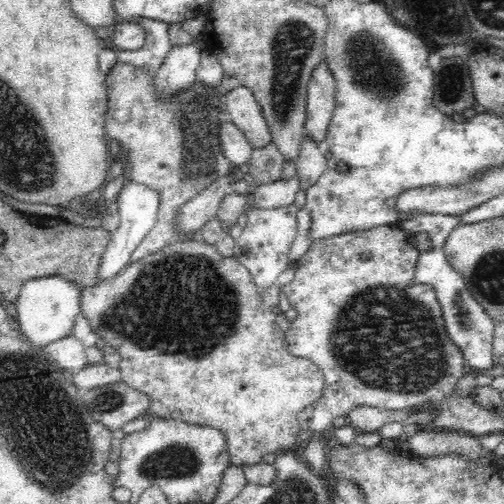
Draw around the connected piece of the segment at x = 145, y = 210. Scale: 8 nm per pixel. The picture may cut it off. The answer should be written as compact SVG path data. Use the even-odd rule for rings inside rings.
M128 180L117 196L117 207L119 210L120 226L110 236L108 246L102 252L100 258L99 282L108 282L117 276L121 268L129 264L134 249L142 242L142 239L153 229L157 221L157 212L160 204L159 194L146 185L138 184Z

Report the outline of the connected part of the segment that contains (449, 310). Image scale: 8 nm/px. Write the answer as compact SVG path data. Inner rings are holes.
M432 247L419 254L416 266L416 284L432 286L442 314L448 339L460 349L466 367L469 370L487 370L493 365L492 344L494 340L495 323L484 308L472 297L465 281L458 272L450 266L443 248Z

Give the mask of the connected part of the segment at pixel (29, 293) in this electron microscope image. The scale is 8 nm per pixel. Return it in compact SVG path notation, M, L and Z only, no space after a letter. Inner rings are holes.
M62 276L28 280L14 302L18 317L13 325L22 332L30 345L42 352L45 347L72 334L76 318L82 313L82 292L82 286L69 282L66 277Z

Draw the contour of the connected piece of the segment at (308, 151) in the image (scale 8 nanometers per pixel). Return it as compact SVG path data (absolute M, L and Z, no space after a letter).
M308 135L303 138L296 162L296 176L300 179L300 189L307 190L324 174L327 160L325 147L312 141Z

